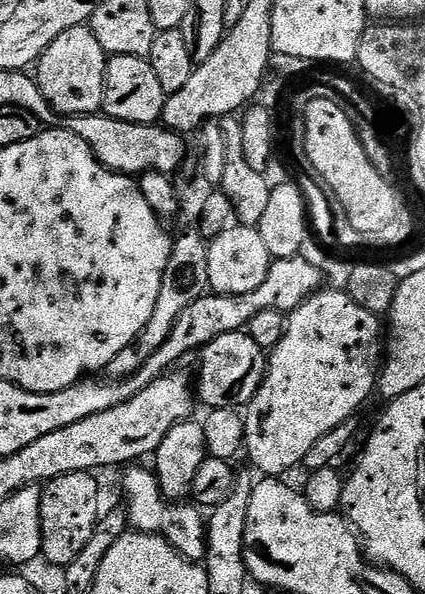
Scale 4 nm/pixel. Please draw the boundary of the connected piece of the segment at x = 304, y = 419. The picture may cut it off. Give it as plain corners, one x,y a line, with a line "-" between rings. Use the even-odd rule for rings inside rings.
322,289
313,295
305,303
299,304
294,311
288,312
285,321
285,335
279,341
279,345
275,345
268,352
267,362
265,364
265,376
259,385
259,389
255,393
255,397
247,404
247,410
244,412
245,420
245,445
244,450
249,451
249,459
262,472
265,477
281,477
284,471
289,471
293,466
304,464
307,453
311,449
311,445
315,445
315,441
319,441
327,433
331,433
331,429
335,429
339,425
350,422
354,417
353,414
364,405
369,399
369,394
374,394
379,378
379,368
383,363
383,323
380,318
371,313
367,313
367,309
360,308
355,305
355,301
351,301
348,290
328,291

